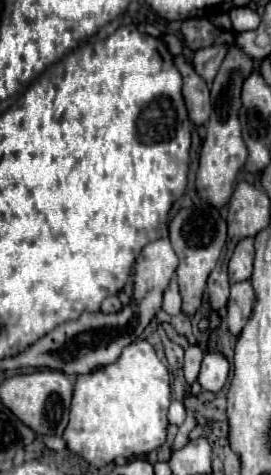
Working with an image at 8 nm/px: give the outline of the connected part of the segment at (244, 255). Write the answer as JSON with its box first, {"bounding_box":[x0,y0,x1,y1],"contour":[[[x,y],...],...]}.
{"bounding_box":[229,238,255,282],"contour":[[[243,238],[235,246],[235,252],[233,252],[231,260],[229,260],[229,280],[231,282],[249,280],[251,272],[253,272],[253,258],[255,258],[253,238]]]}

